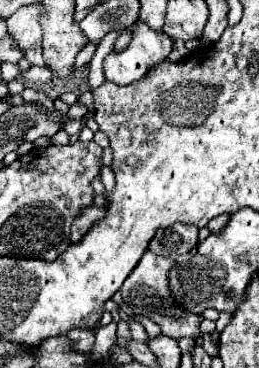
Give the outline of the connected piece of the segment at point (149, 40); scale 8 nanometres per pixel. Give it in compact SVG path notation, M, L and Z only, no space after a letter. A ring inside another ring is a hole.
M136 22L130 44L104 58L104 76L118 86L126 86L140 80L152 66L164 62L170 52L172 40L164 32L152 30L146 22Z

